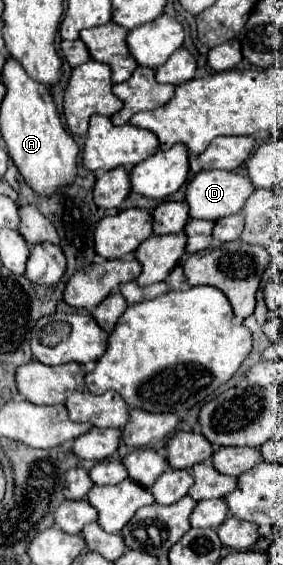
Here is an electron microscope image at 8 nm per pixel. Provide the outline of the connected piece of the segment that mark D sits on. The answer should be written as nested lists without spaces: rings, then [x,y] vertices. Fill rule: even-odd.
[[[202,171],[190,181],[186,191],[190,217],[216,221],[240,213],[252,191],[254,185],[242,173]]]

